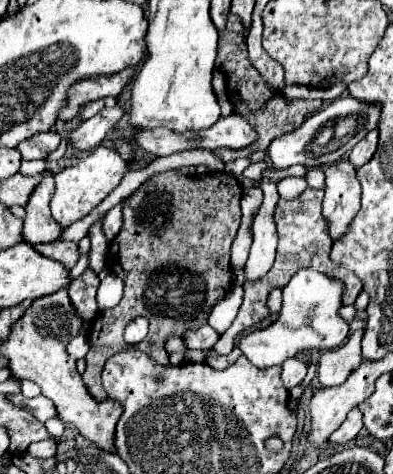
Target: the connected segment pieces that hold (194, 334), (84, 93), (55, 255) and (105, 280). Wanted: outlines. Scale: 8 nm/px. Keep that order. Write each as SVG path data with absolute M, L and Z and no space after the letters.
M209 324L187 332L187 336L181 336L181 340L185 342L187 350L211 350L217 342L217 332L211 330Z
M125 68L123 72L117 72L115 76L95 76L91 80L81 80L71 88L71 100L67 100L67 108L59 114L59 120L71 120L79 114L81 106L85 106L91 100L99 100L105 96L117 96L123 86L133 76L133 68Z
M47 242L47 244L37 244L35 248L41 256L61 262L67 270L71 270L79 260L77 242Z
M101 270L101 272L99 272L99 278L101 278L101 286L99 286L99 290L97 290L99 310L117 306L123 296L123 281L117 278L117 276L113 276L113 272L109 272L109 270Z

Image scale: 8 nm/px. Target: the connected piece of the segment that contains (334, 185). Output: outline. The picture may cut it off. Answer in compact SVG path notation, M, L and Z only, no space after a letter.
M349 160L331 164L325 170L325 178L327 186L323 200L323 218L327 220L329 236L335 242L349 232L351 220L359 212L361 186L355 176L355 168L349 164Z

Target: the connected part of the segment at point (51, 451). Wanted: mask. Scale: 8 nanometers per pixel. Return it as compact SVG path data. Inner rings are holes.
M47 438L43 442L35 442L27 448L27 454L31 454L33 458L51 458L55 456L55 450L57 450L57 442Z

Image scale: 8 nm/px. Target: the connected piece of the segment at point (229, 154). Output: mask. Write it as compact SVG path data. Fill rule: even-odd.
M229 16L227 18L227 26L225 30L219 34L219 48L217 48L217 58L215 58L215 68L219 68L225 78L227 78L227 94L233 100L233 106L239 114L243 114L243 118L259 132L259 140L245 148L245 150L229 150L229 148L219 148L215 150L215 154L227 164L231 160L237 158L245 158L251 156L251 153L257 150L267 150L267 146L271 144L271 140L275 136L283 136L283 132L291 132L291 128L297 128L299 124L303 124L303 120L317 112L321 108L321 100L295 100L295 102L287 102L281 94L273 92L267 82L259 76L259 72L253 68L253 64L247 58L247 46L243 42L243 26L241 20L237 16Z

